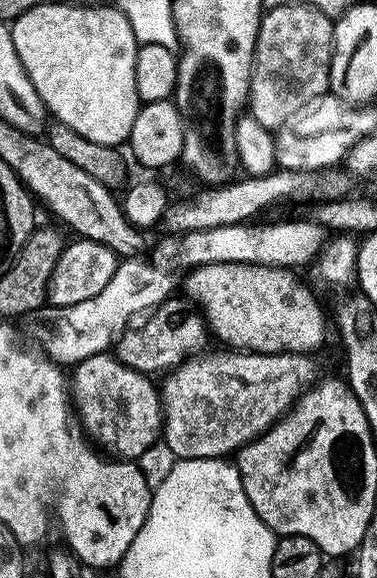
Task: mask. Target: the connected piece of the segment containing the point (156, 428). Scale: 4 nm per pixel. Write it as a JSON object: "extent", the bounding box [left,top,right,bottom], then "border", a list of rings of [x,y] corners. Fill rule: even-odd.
{"extent":[74,353,166,461],"border":[[[112,353],[86,357],[75,364],[74,371],[74,395],[80,398],[85,423],[120,454],[117,456],[136,461],[155,445],[156,439],[158,443],[166,422],[166,408],[157,384],[155,387],[147,374],[124,364]]]}

